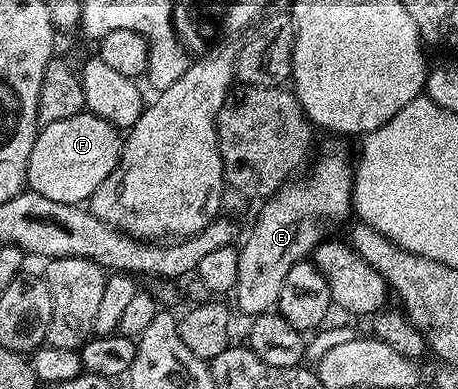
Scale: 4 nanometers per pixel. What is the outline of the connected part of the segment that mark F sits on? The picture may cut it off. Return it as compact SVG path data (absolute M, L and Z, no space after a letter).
M88 111L44 126L31 147L31 159L27 163L25 176L28 188L43 195L43 199L55 199L55 203L81 205L88 202L103 179L115 171L121 158L122 140L122 130Z

